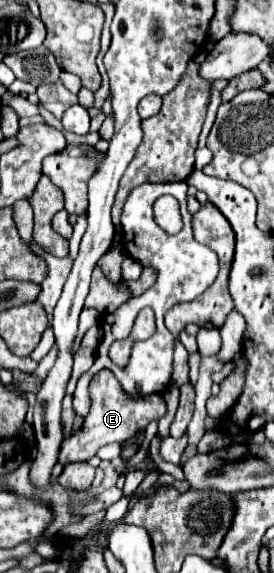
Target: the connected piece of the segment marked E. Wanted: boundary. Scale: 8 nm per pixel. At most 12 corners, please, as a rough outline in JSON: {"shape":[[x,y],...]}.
{"shape":[[109,371],[91,381],[81,431],[61,465],[89,461],[167,413],[161,395],[131,399]]}

